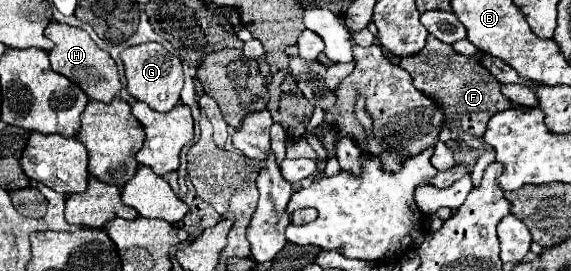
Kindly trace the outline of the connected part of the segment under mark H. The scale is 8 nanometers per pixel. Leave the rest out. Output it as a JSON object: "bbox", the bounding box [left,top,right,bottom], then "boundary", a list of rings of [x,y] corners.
{"bbox":[45,22,121,102],"boundary":[[[49,22],[49,26],[45,28],[45,36],[55,42],[55,48],[49,52],[51,68],[55,72],[59,72],[65,78],[69,78],[71,82],[79,84],[79,88],[91,100],[111,102],[117,96],[117,92],[121,90],[117,66],[111,60],[111,56],[105,50],[101,50],[83,28],[73,28],[69,24],[59,24],[59,22]]]}

